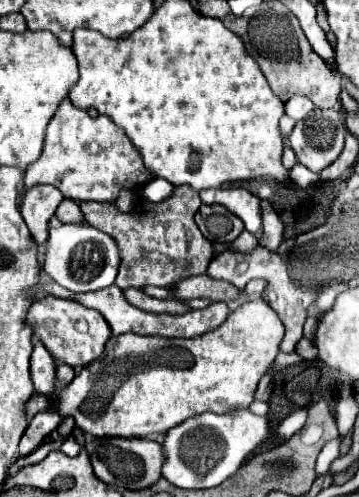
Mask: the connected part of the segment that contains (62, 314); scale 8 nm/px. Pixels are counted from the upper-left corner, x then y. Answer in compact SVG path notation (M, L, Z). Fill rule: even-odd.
M53 296L41 298L31 304L27 322L31 322L35 334L41 338L49 354L57 358L57 362L65 362L73 368L83 368L97 360L103 354L107 340L113 336L107 320L97 310L85 308L75 300L59 300Z

